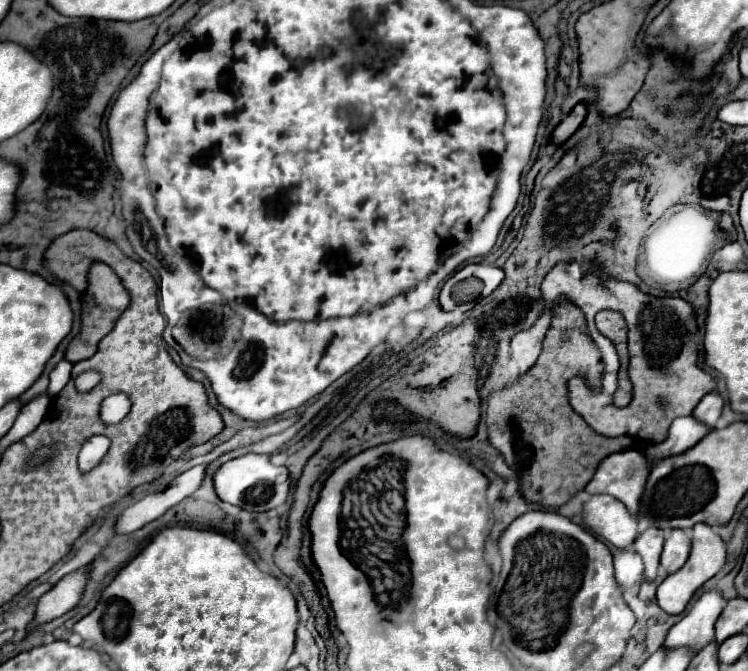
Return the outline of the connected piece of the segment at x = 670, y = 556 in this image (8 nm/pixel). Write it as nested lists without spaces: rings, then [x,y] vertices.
[[[670,529],[666,533],[666,543],[664,543],[664,551],[662,551],[662,567],[668,573],[678,571],[690,553],[690,535],[684,529]]]

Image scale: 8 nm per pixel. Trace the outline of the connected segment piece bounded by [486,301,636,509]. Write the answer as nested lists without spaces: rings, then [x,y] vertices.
[[[562,301],[554,313],[536,365],[514,387],[502,393],[490,393],[486,419],[488,443],[500,451],[506,465],[514,471],[524,501],[550,509],[562,507],[588,485],[604,457],[635,444],[636,439],[628,435],[608,439],[594,433],[582,415],[572,409],[568,381],[582,377],[590,389],[598,389],[600,375],[600,353],[586,333],[584,315],[574,305]]]

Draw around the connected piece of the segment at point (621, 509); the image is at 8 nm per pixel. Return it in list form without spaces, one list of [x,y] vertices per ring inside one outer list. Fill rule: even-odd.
[[[592,495],[582,511],[584,523],[608,543],[618,549],[626,549],[638,537],[638,521],[628,513],[626,505],[610,495]]]

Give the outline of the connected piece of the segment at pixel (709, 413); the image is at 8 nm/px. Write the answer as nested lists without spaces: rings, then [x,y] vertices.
[[[708,393],[706,397],[702,397],[702,401],[698,403],[698,407],[694,409],[692,417],[696,421],[702,421],[708,427],[714,427],[714,423],[718,421],[718,417],[722,413],[722,407],[724,407],[722,397],[718,393]]]

